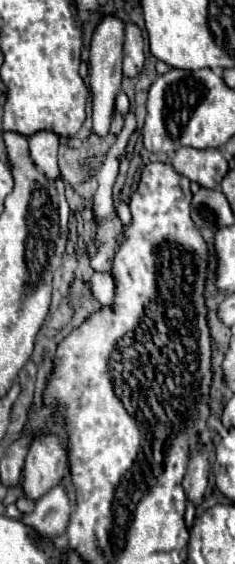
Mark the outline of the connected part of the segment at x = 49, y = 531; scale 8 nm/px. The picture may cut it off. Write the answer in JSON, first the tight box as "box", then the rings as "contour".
{"box":[22,486,70,540],"contour":[[[64,486],[50,488],[38,502],[32,514],[22,516],[44,540],[56,540],[68,526],[70,520],[70,500]]]}

